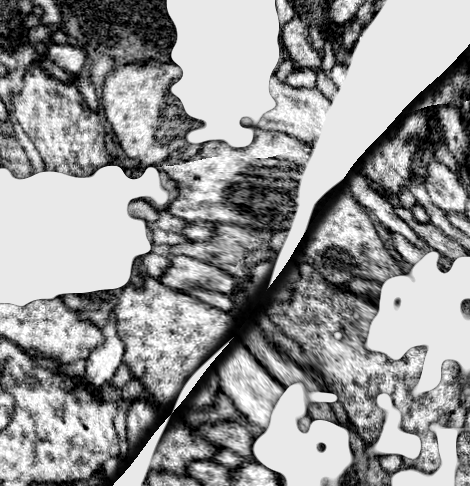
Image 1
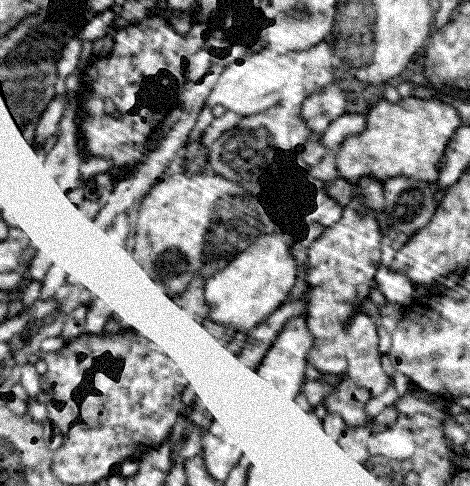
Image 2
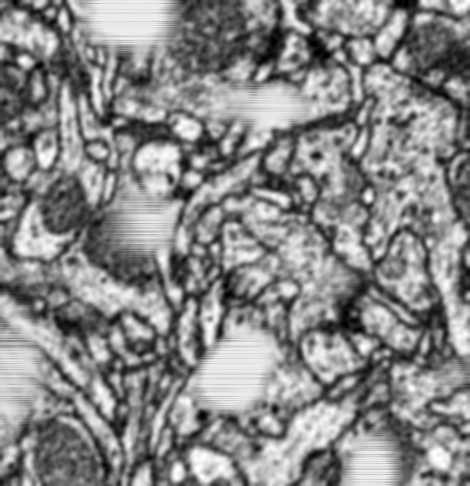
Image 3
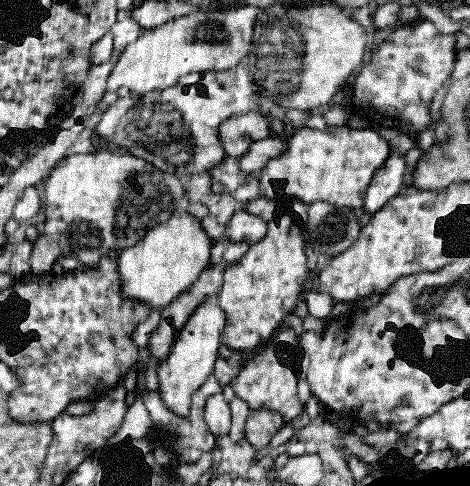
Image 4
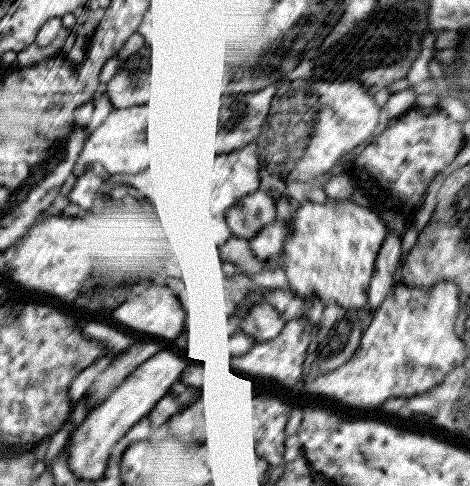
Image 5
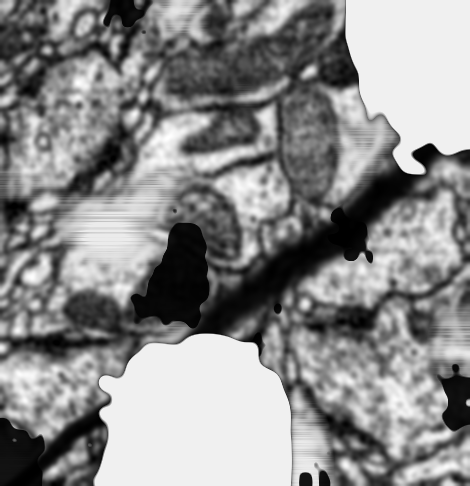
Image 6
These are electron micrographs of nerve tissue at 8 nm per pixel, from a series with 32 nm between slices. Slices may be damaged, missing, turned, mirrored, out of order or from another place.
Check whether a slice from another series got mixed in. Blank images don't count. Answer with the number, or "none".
3

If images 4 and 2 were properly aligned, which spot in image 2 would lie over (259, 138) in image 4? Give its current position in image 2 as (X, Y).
(338, 114)

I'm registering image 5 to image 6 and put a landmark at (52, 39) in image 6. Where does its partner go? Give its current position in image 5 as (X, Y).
(15, 45)

